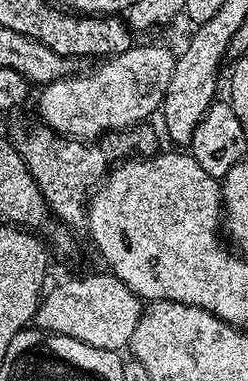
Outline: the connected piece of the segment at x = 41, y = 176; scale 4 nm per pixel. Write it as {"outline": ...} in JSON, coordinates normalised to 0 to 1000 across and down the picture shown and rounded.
{"outline":[[[157,325],[129,352],[85,354],[69,362],[69,381],[77,407],[141,465],[157,501],[181,514],[190,549],[290,606],[335,604],[351,591],[355,528],[440,446],[440,417],[411,381],[355,378],[335,367],[290,367],[226,352],[185,325]]]}

